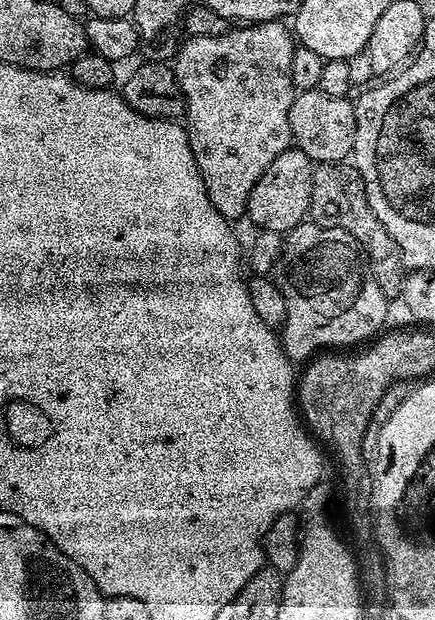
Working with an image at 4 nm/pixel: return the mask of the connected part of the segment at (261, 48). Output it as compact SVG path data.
M280 20L258 21L256 23L245 23L240 27L230 28L229 32L223 35L215 35L214 37L189 37L178 48L177 56L172 62L172 65L174 64L173 69L171 69L172 76L176 77L179 87L185 96L183 121L189 131L191 151L195 155L195 163L199 167L199 175L207 187L207 195L211 199L215 211L219 211L219 215L223 215L226 221L230 223L236 223L240 217L242 220L246 216L245 208L247 207L249 196L255 187L255 183L259 183L263 171L267 171L267 167L271 167L271 163L275 163L275 159L279 159L279 155L283 155L283 151L290 148L293 136L291 135L289 112L291 111L291 103L295 96L293 80L291 79L291 55L293 54L294 48L295 37L288 24L282 23Z

